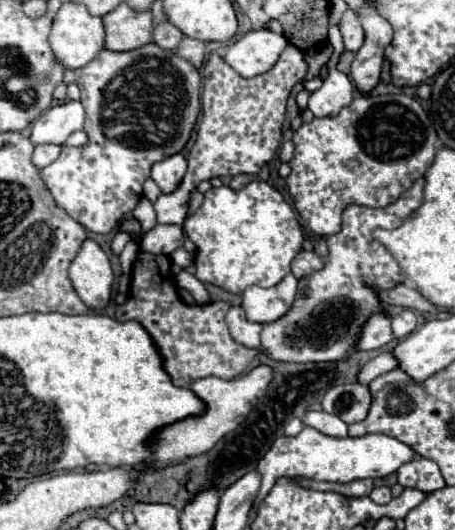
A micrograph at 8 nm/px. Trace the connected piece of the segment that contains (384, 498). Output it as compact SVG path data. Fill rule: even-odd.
M380 486L380 488L374 488L370 492L370 498L376 502L376 504L388 504L392 500L392 494L390 494L390 488L388 486Z

